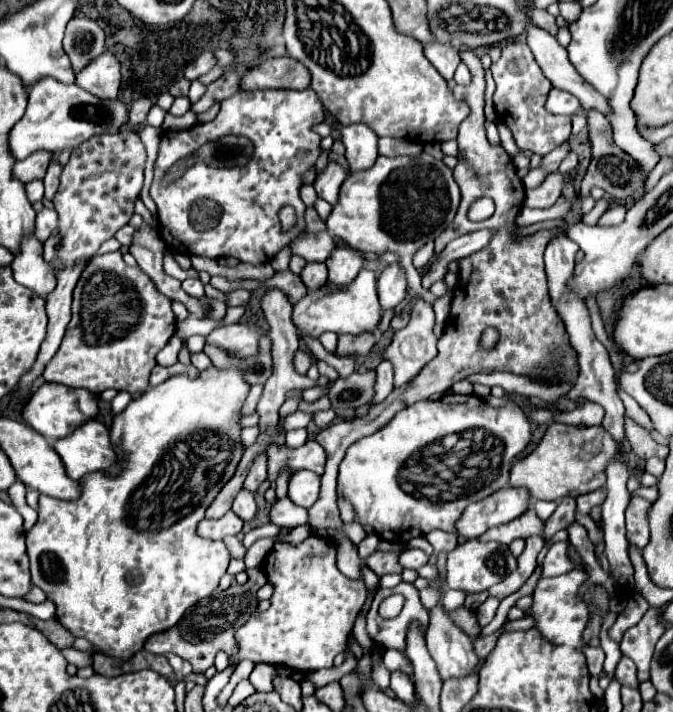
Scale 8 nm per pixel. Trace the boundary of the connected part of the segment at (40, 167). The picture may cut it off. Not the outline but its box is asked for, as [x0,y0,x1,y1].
[12,152,52,184]

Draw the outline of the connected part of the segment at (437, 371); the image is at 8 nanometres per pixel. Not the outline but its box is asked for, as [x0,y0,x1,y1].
[308,228,580,580]

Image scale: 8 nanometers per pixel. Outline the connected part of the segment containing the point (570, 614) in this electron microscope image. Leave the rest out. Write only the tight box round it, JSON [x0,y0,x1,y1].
[526,568,604,676]

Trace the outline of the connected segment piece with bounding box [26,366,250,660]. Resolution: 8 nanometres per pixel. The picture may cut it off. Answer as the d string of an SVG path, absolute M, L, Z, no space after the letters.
M210 366L206 370L202 370L196 378L190 378L188 374L176 374L172 378L168 378L166 382L162 382L156 388L146 390L140 398L132 400L124 412L116 414L112 428L110 428L110 438L112 438L112 446L118 452L122 466L122 472L114 478L106 476L106 474L88 474L86 478L82 478L82 498L78 498L78 502L58 502L58 498L50 498L50 496L40 496L40 506L38 506L38 522L32 526L32 530L26 534L26 548L28 548L28 558L30 558L30 570L32 570L32 584L42 588L46 592L46 598L50 602L56 604L56 620L70 630L76 638L86 638L90 640L100 652L128 660L132 658L138 650L144 648L144 642L158 632L164 632L168 628L172 628L182 614L198 600L210 596L216 588L220 578L224 576L228 564L230 564L230 552L226 548L224 542L214 542L214 540L206 540L200 538L196 532L198 522L204 518L206 508L212 504L212 500L218 496L218 492L222 490L222 486L234 476L236 466L244 454L244 446L240 440L240 420L242 420L242 404L248 396L250 386L244 380L244 372L242 368L216 368Z

